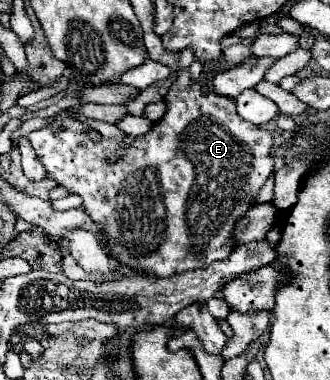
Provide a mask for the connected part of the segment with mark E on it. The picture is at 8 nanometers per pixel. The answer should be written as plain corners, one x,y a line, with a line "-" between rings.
177,72
177,80
173,82
171,90
167,92
167,114
145,134
145,136
139,136
135,138
135,142
127,148
123,160
119,160
117,164
109,164
109,158
113,156
113,152
121,146
121,142
125,138
103,138
99,142
91,142
87,132
89,128
73,118
63,118
63,120
55,120
53,124
49,124
47,128
43,130
37,130
37,132
31,132
29,134
29,140
31,140
31,146
39,158
39,162
45,166
45,170
55,176
57,184
69,188
69,192
73,194
79,194
83,198
83,210
93,218
93,222
99,222
105,226
105,236
107,236
107,250
111,252
111,256
115,256
115,260
119,260
121,264
125,266
131,266
131,268
139,268
143,274
155,274
155,276
173,276
173,274
179,274
179,272
187,272
187,270
197,270
197,268
207,268
211,262
217,262
217,260
223,260
229,256
231,248
235,248
235,240
233,240
233,228
235,228
235,222
239,220
239,216
243,216
251,206
253,206
253,198
257,196
259,188
265,184
265,180
269,178
269,174
273,172
273,158
271,158
271,144
273,144
273,138
269,132
265,132
261,126
255,126
247,120
243,120
237,112
235,112
235,102
227,96
219,96
219,94
203,94
199,90
199,82
191,82
189,80
189,72

